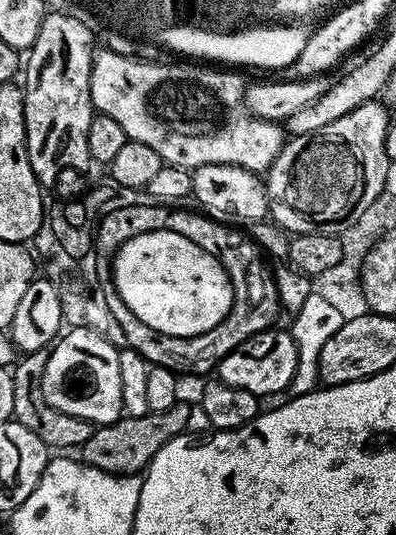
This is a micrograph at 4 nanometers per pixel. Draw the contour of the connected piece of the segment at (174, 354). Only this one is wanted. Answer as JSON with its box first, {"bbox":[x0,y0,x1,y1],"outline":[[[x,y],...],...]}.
{"bbox":[103,284,229,375],"outline":[[[104,284],[103,293],[105,294],[105,303],[109,303],[109,311],[113,311],[113,319],[117,319],[117,323],[121,323],[121,331],[127,336],[127,345],[138,351],[150,366],[169,367],[169,371],[173,371],[177,375],[184,375],[183,373],[207,373],[210,369],[212,372],[229,352],[227,348],[227,332],[219,325],[201,335],[193,335],[192,337],[165,335],[164,333],[153,331],[153,327],[141,323],[133,315],[133,311],[129,311],[129,307],[125,307],[125,303],[120,299],[119,292],[115,289],[114,284]]]}

